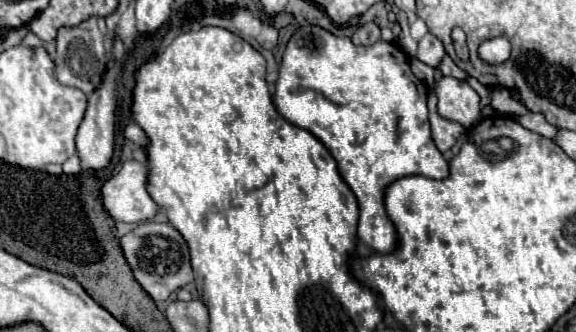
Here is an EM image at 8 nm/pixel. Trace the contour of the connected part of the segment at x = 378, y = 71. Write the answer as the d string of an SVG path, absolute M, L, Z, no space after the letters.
M305 25L297 33L293 33L291 41L287 43L279 67L279 79L275 83L275 107L289 123L313 133L335 157L341 177L359 201L359 239L375 253L395 251L397 231L385 213L385 189L405 175L423 175L429 179L445 179L449 175L449 163L443 159L431 139L427 119L427 85L411 73L409 59L401 51L401 47L397 47L395 43L391 45L387 41L377 41L369 47L357 47L351 43L349 37L335 37L321 27Z

